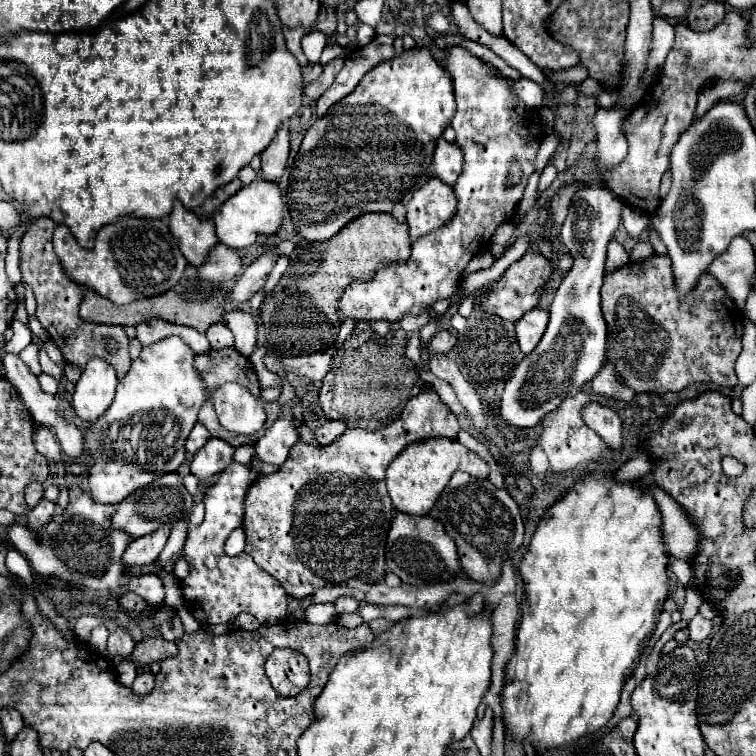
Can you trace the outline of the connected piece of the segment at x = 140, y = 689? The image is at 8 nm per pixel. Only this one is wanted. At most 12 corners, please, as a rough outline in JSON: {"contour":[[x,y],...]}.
{"contour":[[140,671],[132,683],[136,695],[148,695],[156,685],[152,673]]}

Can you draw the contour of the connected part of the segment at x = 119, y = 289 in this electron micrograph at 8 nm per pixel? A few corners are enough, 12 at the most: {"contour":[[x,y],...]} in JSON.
{"contour":[[124,215],[92,249],[66,225],[72,281],[118,305],[166,293],[188,265],[168,219]]}

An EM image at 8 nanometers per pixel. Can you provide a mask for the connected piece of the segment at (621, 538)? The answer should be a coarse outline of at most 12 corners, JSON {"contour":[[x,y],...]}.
{"contour":[[590,475],[540,521],[504,729],[612,719],[670,591],[660,511]]}

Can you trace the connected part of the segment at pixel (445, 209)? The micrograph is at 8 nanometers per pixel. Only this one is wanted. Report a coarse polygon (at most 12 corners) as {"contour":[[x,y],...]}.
{"contour":[[424,183],[406,205],[410,239],[442,227],[456,209],[450,185]]}

